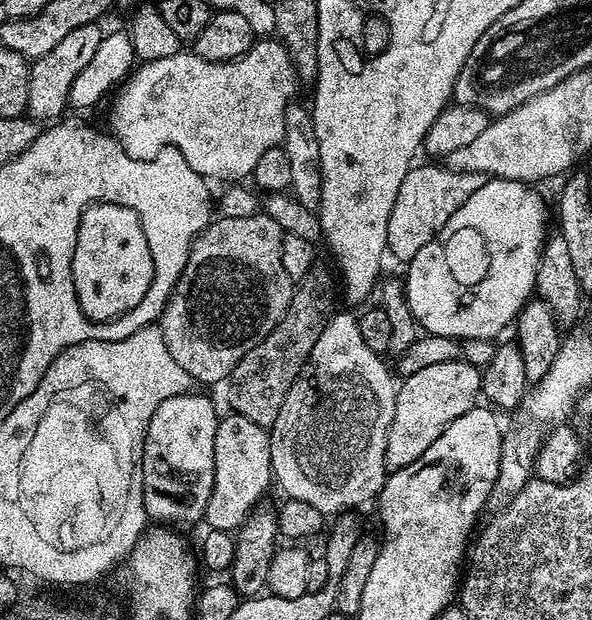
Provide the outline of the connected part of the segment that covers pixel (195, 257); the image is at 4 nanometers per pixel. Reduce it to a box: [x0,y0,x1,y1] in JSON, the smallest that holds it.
[160,213,295,384]

